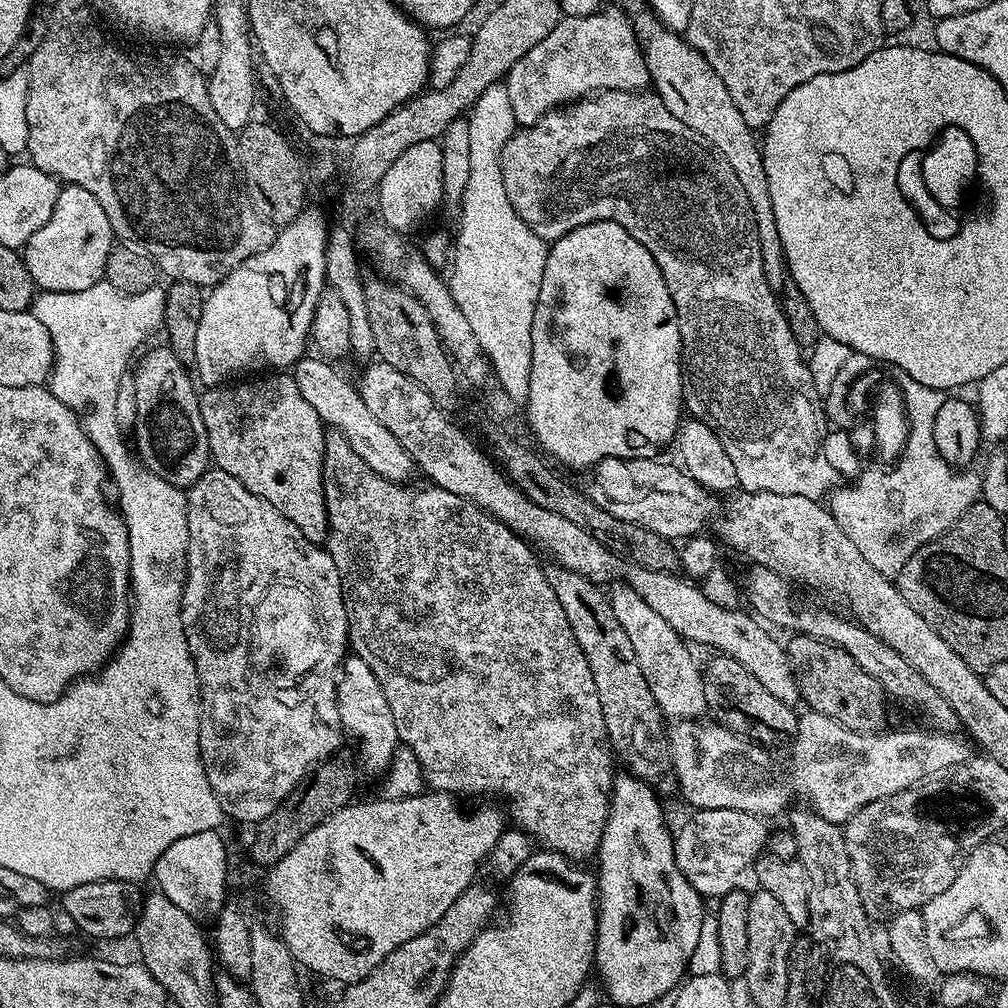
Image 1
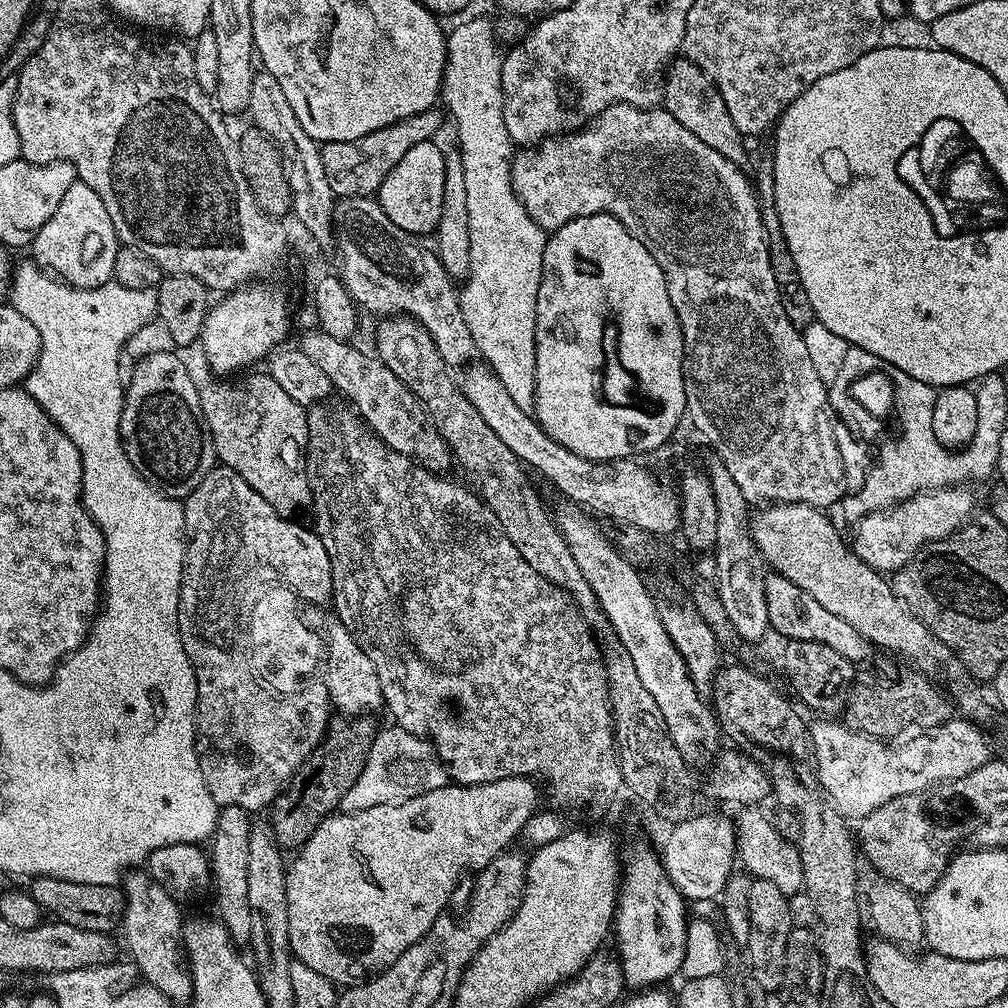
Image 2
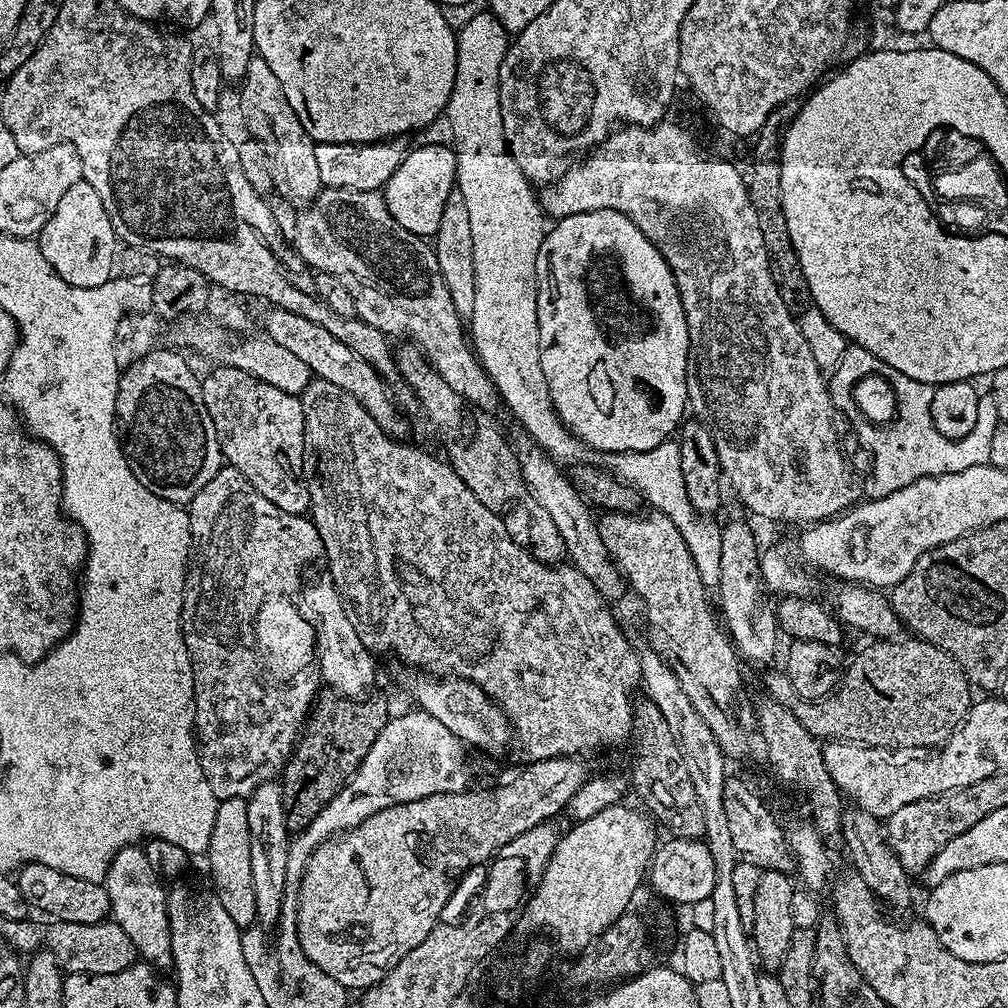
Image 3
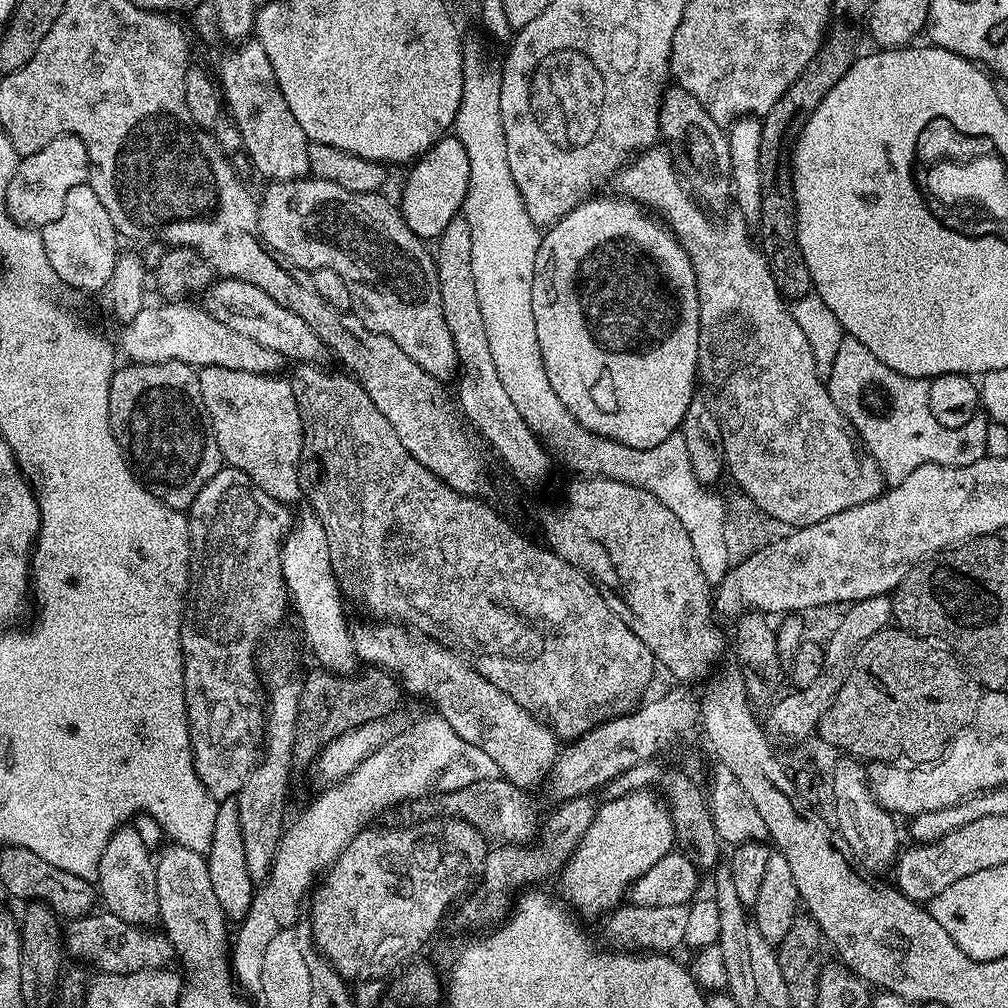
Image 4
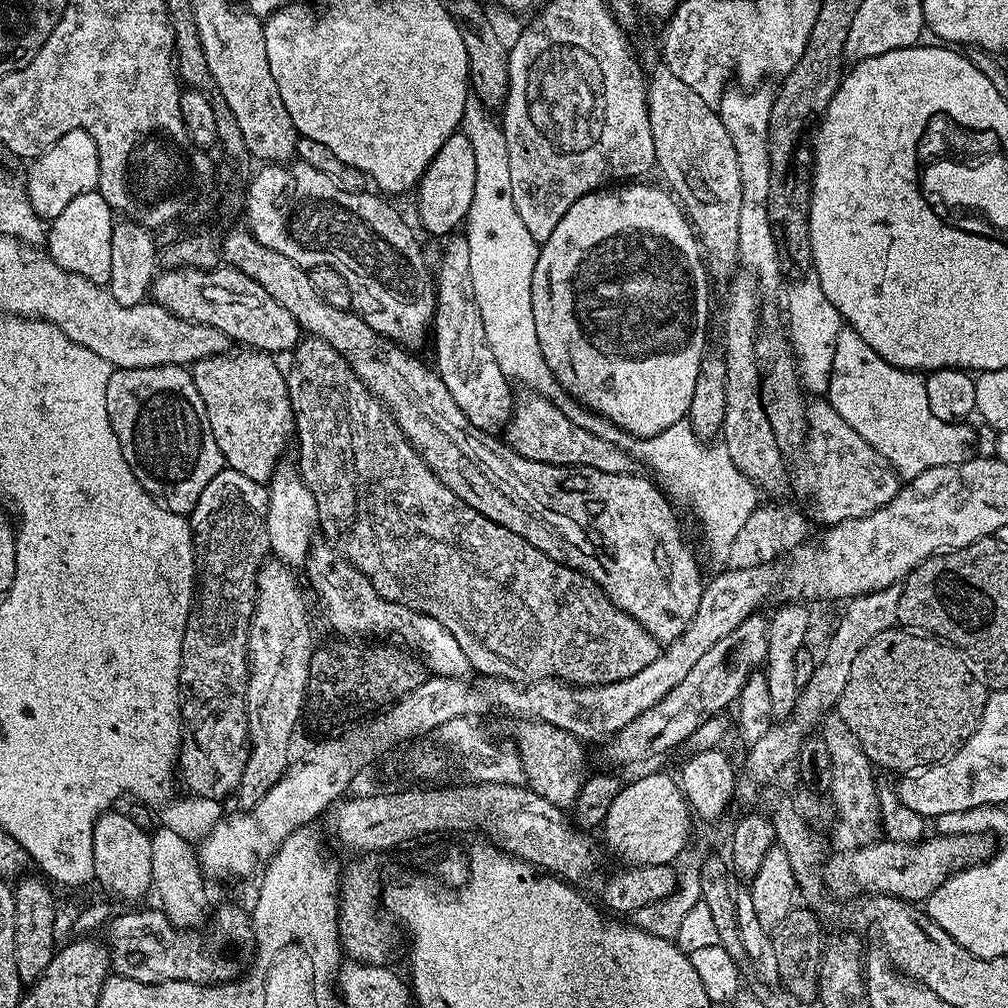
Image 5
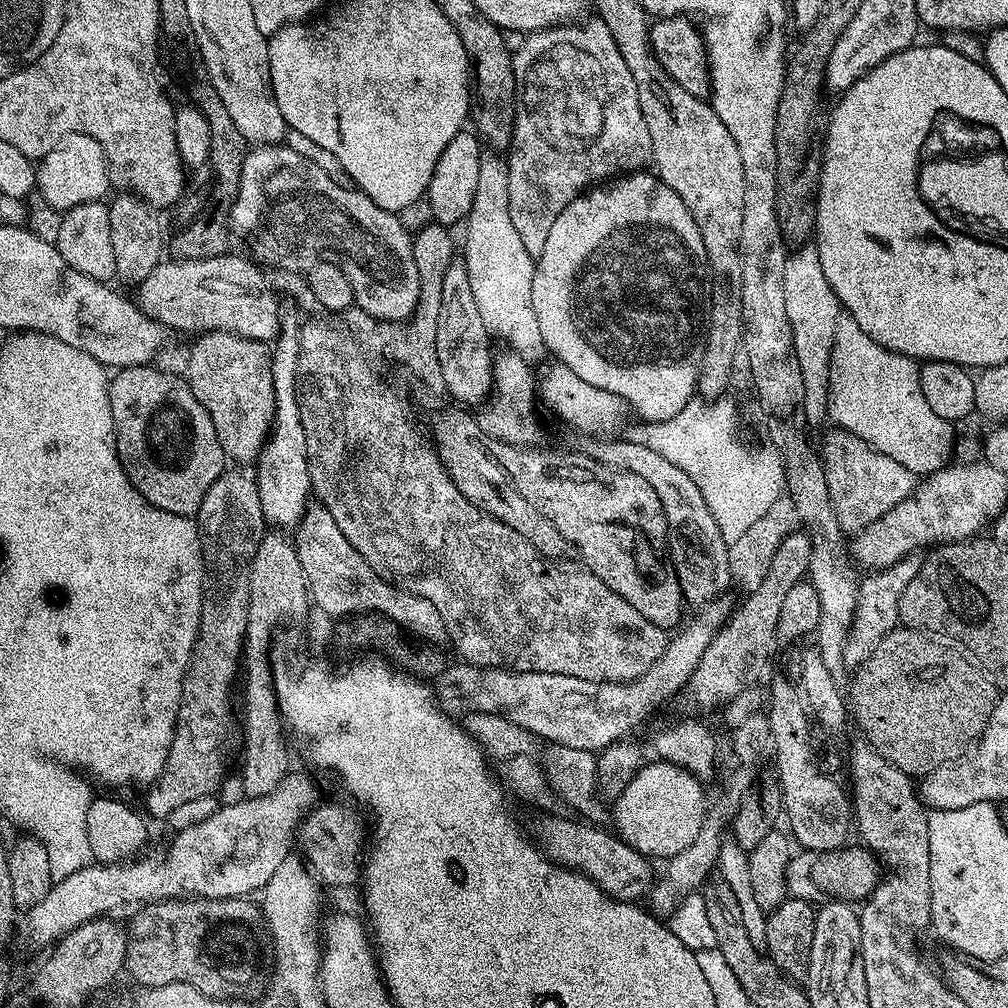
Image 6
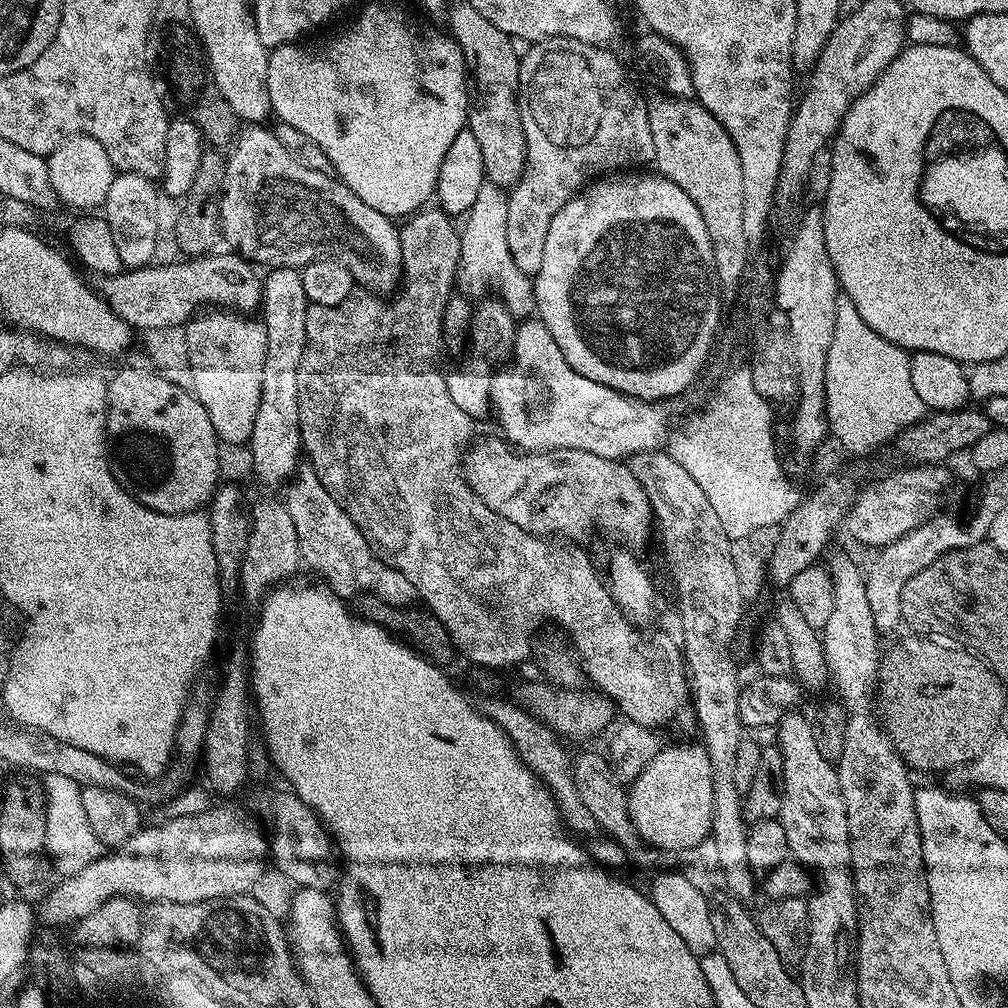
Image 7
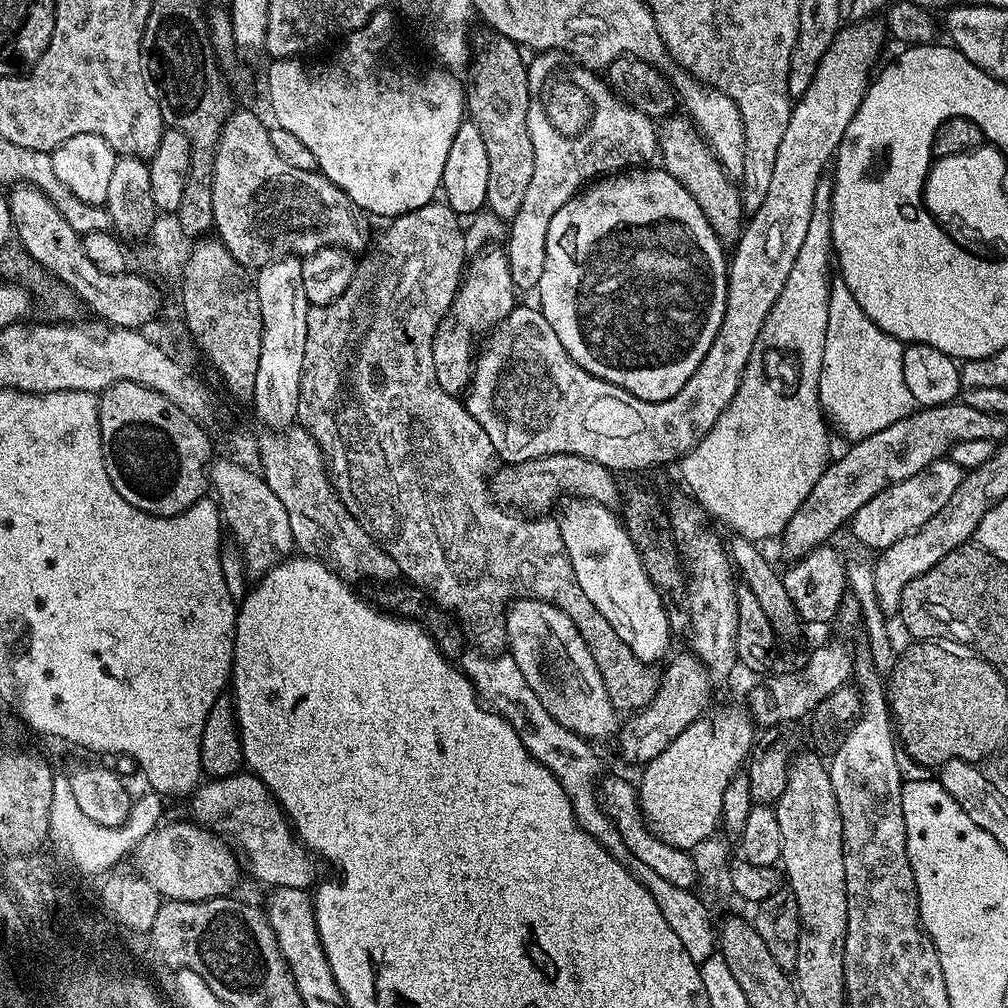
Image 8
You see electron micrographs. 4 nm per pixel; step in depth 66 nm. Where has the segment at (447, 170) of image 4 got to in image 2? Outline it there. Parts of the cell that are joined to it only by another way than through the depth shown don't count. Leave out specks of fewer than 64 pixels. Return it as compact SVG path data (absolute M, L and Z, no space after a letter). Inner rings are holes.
M432 140L418 142L418 146L411 147L390 170L379 188L378 199L382 210L386 210L386 218L412 236L420 238L425 235L423 232L435 233L439 226L442 190L445 189L445 153L445 149L440 149Z

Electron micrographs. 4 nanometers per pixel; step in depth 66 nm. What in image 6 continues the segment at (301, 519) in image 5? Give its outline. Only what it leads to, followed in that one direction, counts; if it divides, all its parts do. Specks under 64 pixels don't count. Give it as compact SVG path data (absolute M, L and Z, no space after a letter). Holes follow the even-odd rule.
M285 319L280 325L278 337L270 348L276 403L272 430L268 434L268 441L264 443L264 449L260 452L260 459L254 464L254 479L258 498L262 502L264 519L269 525L280 530L292 530L299 525L312 496L310 466L306 458L306 430L302 430L302 414L298 410L296 397L299 353L300 328L294 321Z

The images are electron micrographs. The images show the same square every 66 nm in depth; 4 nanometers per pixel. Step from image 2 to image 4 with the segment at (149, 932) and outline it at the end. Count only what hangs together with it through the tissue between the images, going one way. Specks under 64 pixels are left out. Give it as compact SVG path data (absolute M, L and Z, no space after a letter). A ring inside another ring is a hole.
M134 827L119 828L110 842L106 842L106 850L102 852L96 874L98 896L107 911L126 922L141 926L151 925L159 917L154 852L142 842L141 835Z

